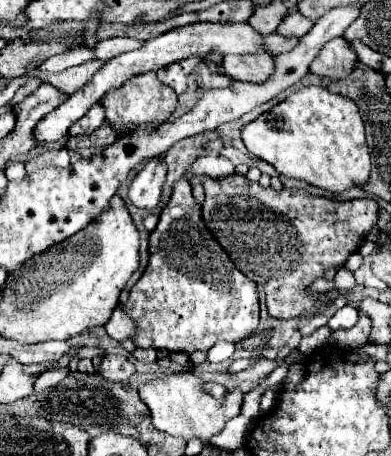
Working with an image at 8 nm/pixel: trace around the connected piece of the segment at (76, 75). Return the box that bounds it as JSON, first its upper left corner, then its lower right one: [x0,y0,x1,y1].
[31,60,105,96]

